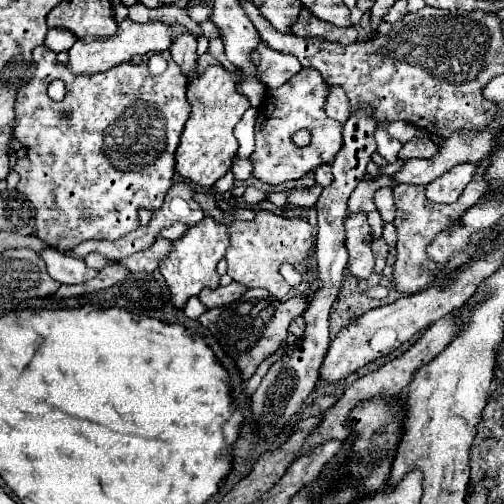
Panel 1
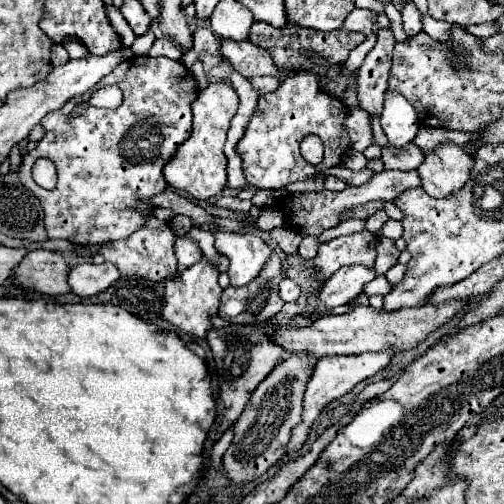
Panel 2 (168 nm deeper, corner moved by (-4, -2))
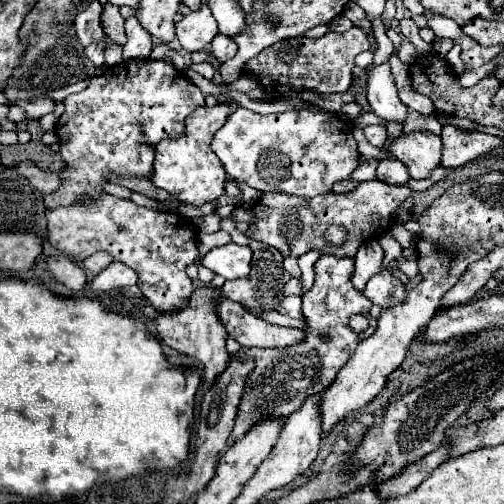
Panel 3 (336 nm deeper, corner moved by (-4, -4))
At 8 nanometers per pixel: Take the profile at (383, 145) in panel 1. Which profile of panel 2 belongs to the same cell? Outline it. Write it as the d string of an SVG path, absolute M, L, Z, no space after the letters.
M387 92L385 94L385 108L381 114L381 126L389 140L389 146L399 148L411 142L419 130L417 126L417 112L415 108L401 98L401 94Z

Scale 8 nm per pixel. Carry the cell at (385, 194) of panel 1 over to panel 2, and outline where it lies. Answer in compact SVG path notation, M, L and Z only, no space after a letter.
M387 220L385 224L383 224L383 228L381 228L381 236L387 236L387 238L391 238L391 240L395 240L395 238L399 238L403 234L403 226L401 226L401 222L397 222L397 220Z

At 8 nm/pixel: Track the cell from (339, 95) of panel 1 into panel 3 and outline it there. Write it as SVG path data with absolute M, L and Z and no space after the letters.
M367 126L363 132L365 132L367 140L371 142L371 146L381 148L387 142L387 130L385 130L385 126Z

